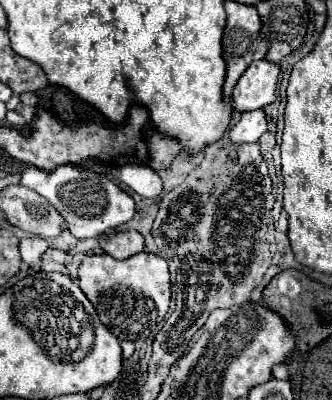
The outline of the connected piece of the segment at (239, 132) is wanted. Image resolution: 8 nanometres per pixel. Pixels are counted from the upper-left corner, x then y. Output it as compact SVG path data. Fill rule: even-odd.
M263 109L243 111L239 123L231 129L233 143L255 143L267 131L267 117Z

